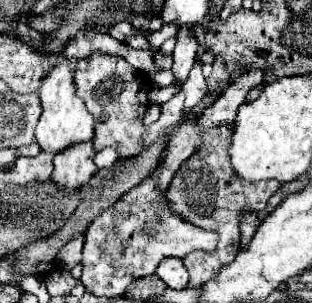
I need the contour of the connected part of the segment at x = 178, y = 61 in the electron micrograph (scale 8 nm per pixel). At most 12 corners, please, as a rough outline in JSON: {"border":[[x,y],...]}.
{"border":[[181,27],[173,49],[173,85],[183,85],[197,55],[191,27]]}

